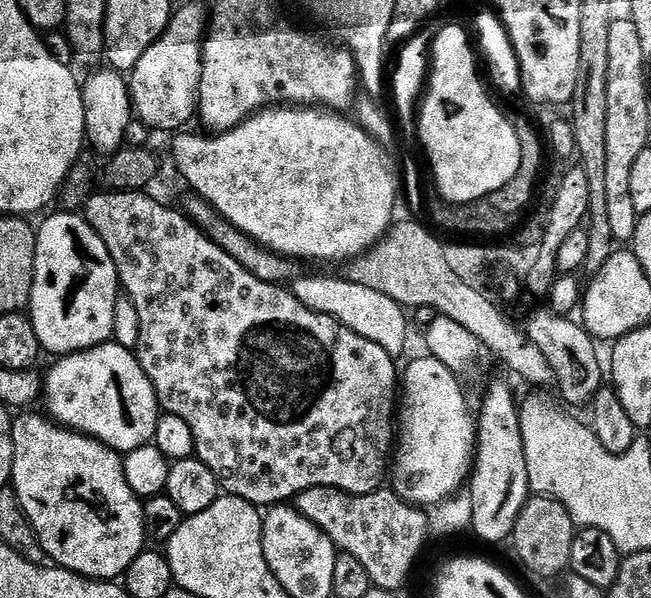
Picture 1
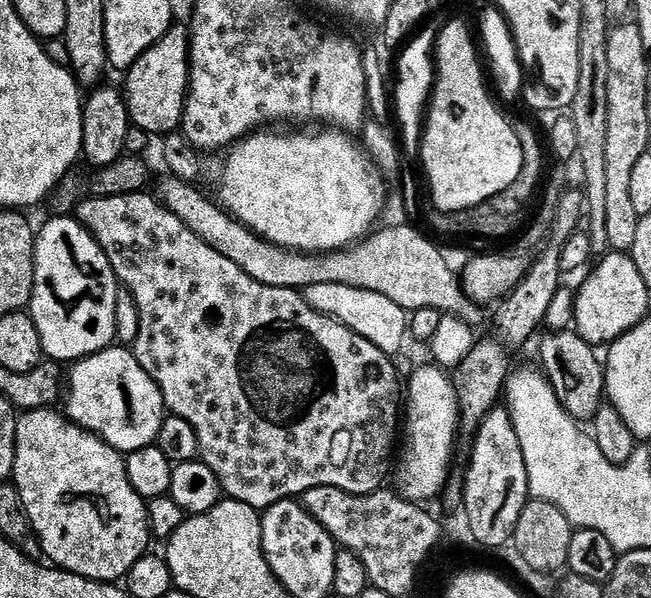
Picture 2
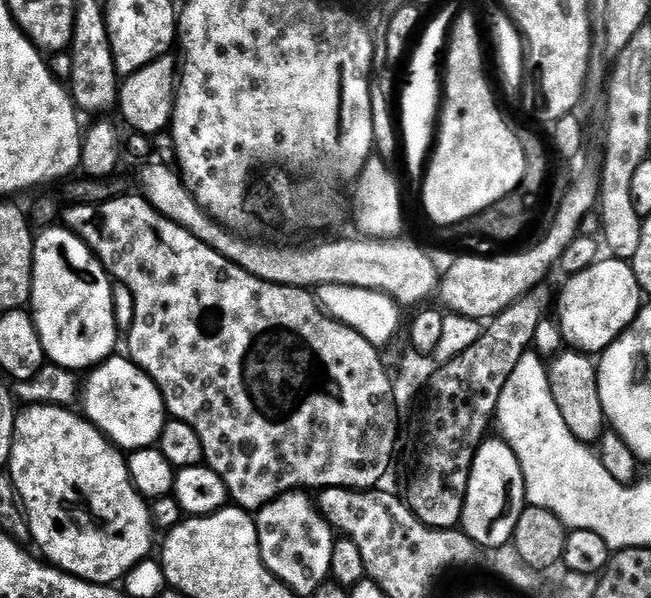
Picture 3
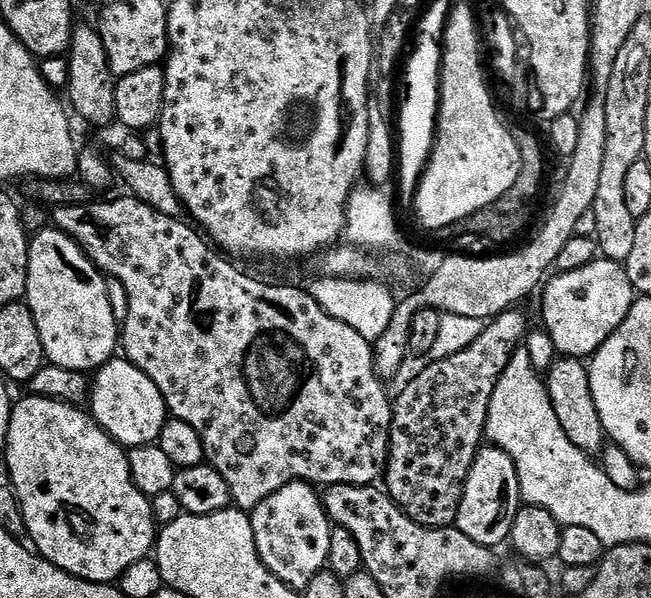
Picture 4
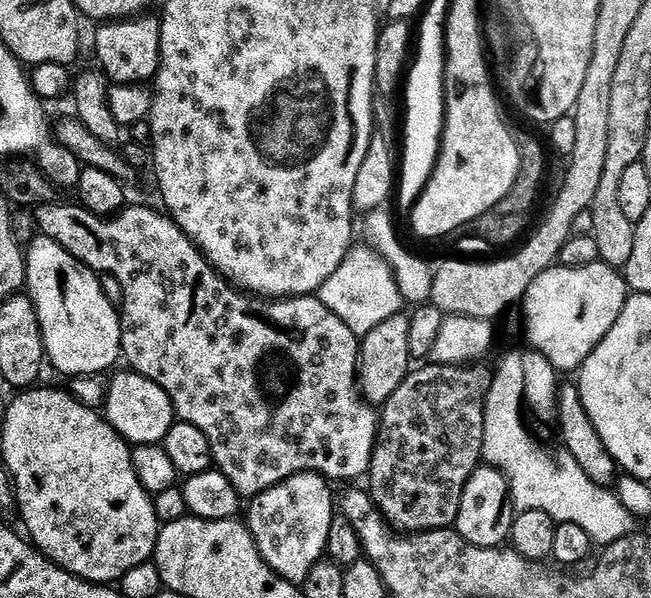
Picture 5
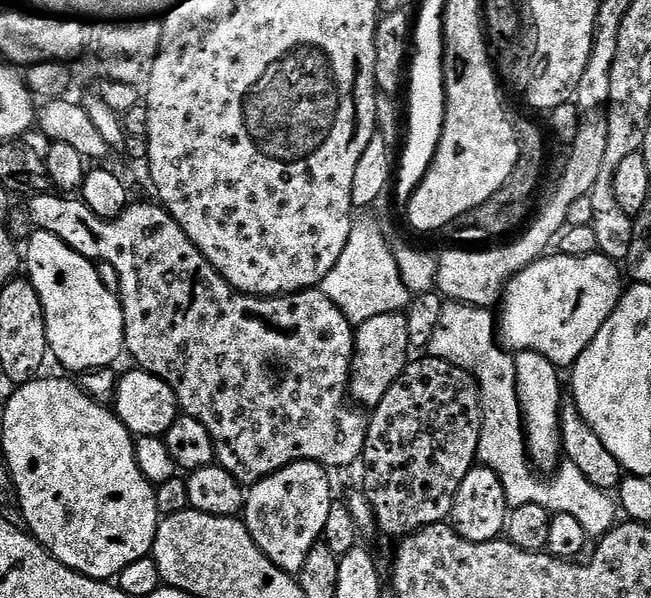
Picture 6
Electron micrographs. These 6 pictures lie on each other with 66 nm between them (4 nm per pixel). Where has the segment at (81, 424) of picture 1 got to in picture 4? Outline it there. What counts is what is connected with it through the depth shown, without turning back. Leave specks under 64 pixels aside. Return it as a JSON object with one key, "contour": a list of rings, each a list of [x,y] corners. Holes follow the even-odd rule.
{"contour":[[[113,358],[95,373],[90,384],[90,415],[117,444],[129,449],[159,441],[166,423],[164,399],[154,382],[127,358]]]}

